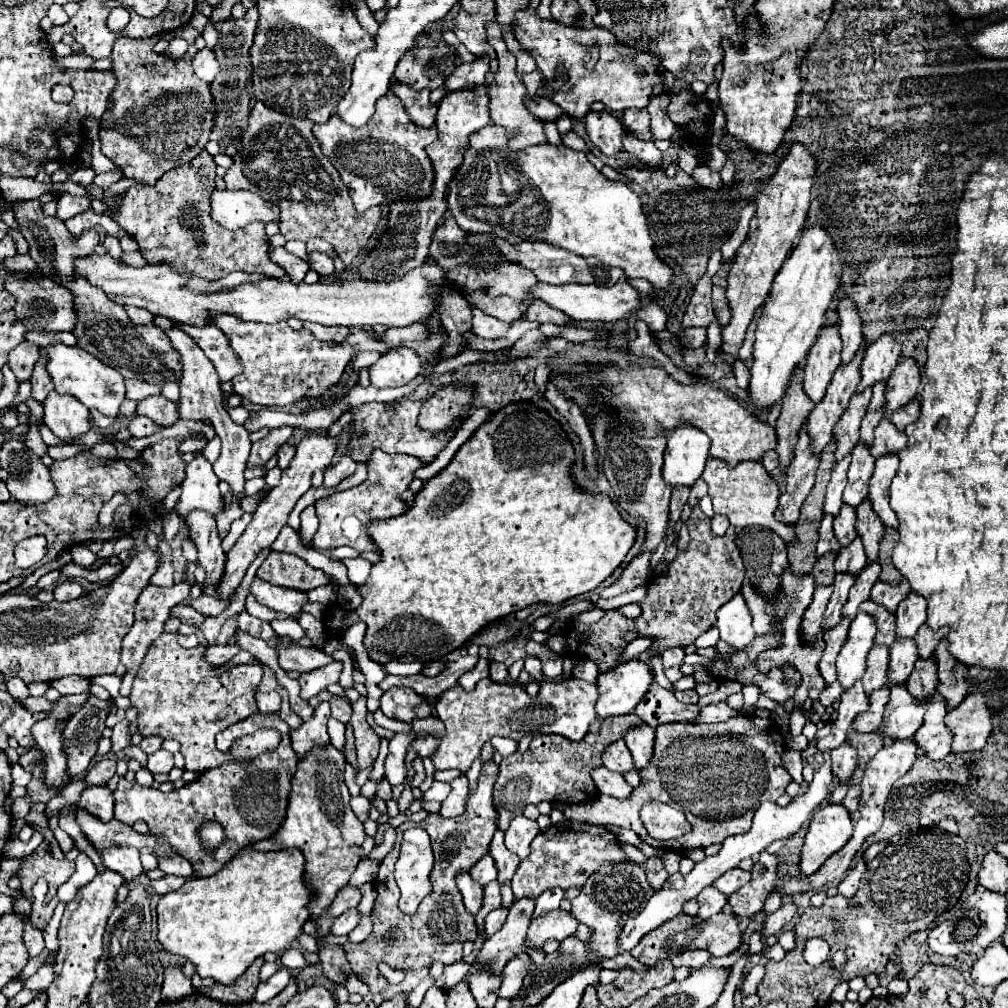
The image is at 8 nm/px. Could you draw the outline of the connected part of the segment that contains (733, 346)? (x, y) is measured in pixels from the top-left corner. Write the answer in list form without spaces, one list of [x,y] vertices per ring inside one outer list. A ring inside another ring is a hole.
[[[793,144],[789,148],[787,158],[781,162],[777,174],[757,194],[757,200],[755,200],[757,212],[755,212],[755,218],[751,220],[749,240],[745,240],[743,246],[739,248],[737,258],[727,274],[725,296],[729,302],[731,320],[723,328],[721,350],[725,354],[731,354],[735,360],[739,360],[739,348],[745,340],[745,332],[753,320],[755,310],[765,304],[775,274],[779,272],[781,264],[785,262],[787,254],[791,252],[795,238],[803,230],[803,224],[807,218],[807,208],[809,208],[813,176],[815,176],[813,156],[805,150],[803,144]]]

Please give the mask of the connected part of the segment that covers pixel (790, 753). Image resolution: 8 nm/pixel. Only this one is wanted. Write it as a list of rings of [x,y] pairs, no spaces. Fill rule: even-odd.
[[[787,746],[782,755],[782,762],[785,769],[791,775],[793,781],[799,784],[802,783],[804,779],[802,774],[803,761],[801,753]]]

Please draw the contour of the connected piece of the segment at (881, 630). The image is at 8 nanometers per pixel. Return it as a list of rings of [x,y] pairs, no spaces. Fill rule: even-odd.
[[[867,600],[859,606],[861,612],[871,614],[875,618],[877,624],[877,636],[875,636],[875,644],[883,644],[883,646],[891,646],[895,640],[895,614],[891,614],[885,606],[875,604],[873,600]]]

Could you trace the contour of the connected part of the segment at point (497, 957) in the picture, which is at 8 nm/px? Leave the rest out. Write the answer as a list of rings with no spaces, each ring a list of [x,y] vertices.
[[[523,898],[523,900],[515,900],[513,906],[509,908],[509,916],[503,924],[503,928],[489,936],[483,944],[483,948],[479,950],[475,962],[471,964],[471,970],[467,972],[467,976],[463,978],[465,984],[469,984],[469,976],[481,972],[483,968],[487,968],[493,976],[499,976],[503,966],[515,958],[517,954],[526,952],[536,965],[544,962],[546,954],[539,948],[529,948],[525,946],[525,936],[527,936],[527,926],[529,926],[529,918],[533,914],[535,908],[535,900],[533,898]]]

